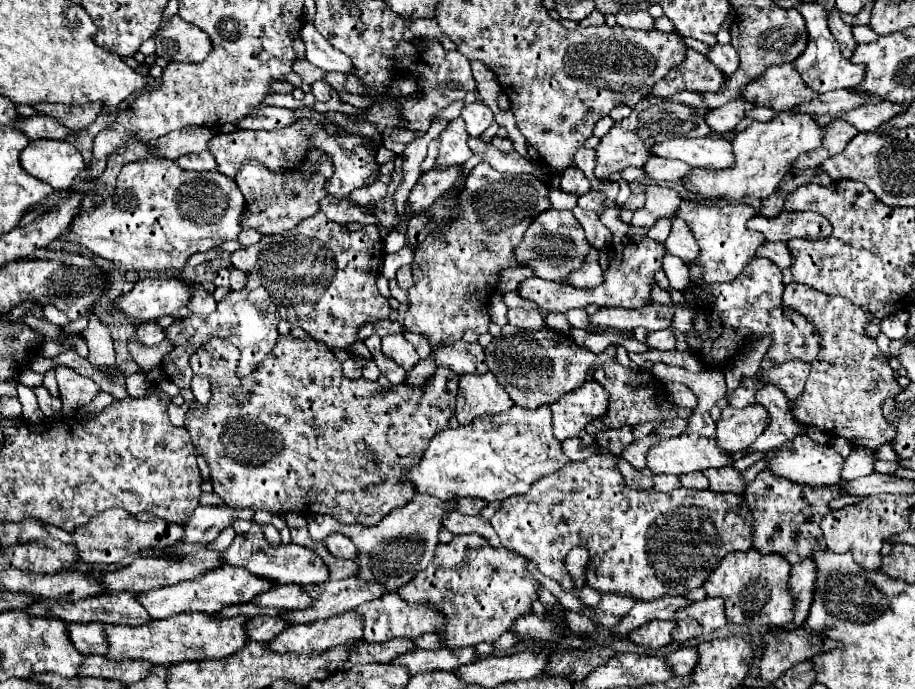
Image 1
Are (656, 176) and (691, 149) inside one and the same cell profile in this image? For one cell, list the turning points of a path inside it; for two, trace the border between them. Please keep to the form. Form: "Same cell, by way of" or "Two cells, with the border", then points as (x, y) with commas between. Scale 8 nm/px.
Two cells, with the border (653, 155), (662, 158), (682, 160), (682, 162), (685, 162), (686, 164), (692, 166), (693, 169)

